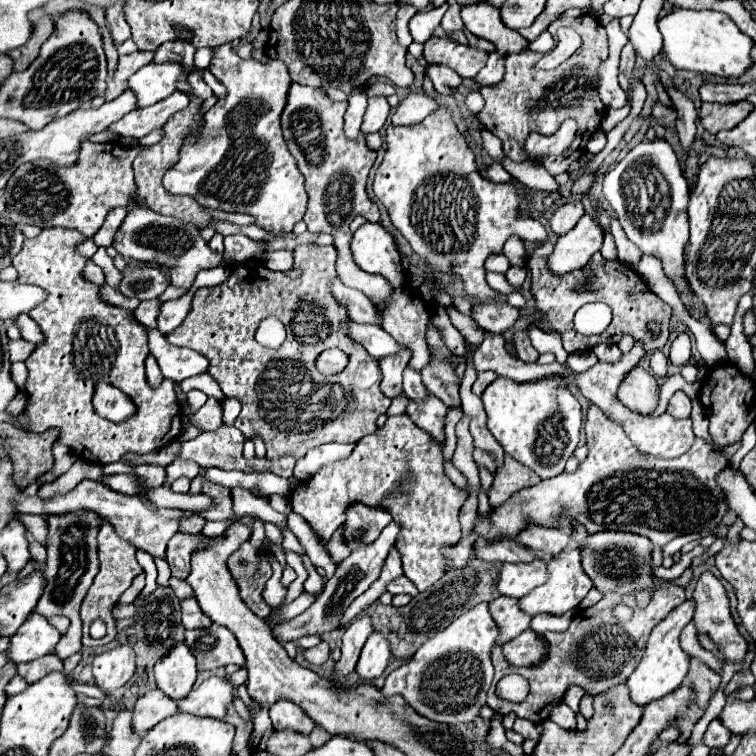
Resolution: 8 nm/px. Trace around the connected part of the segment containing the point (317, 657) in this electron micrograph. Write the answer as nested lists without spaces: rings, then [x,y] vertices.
[[[320,642],[318,646],[308,648],[308,650],[304,652],[304,658],[306,658],[310,664],[320,666],[320,664],[324,664],[324,662],[330,658],[330,648],[328,648],[326,642]]]

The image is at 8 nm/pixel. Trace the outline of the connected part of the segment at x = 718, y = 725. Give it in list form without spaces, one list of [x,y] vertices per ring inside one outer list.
[[[712,720],[702,738],[702,742],[710,748],[724,748],[728,740],[730,740],[730,730],[724,728],[724,724],[720,720]]]

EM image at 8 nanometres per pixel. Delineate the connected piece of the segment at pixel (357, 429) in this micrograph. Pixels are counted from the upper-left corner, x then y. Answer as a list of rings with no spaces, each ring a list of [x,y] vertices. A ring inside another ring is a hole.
[[[308,244],[308,246],[298,246],[298,248],[294,250],[294,266],[302,268],[302,272],[304,272],[302,278],[298,278],[298,280],[288,278],[284,272],[272,272],[272,270],[268,270],[266,266],[260,268],[258,264],[252,264],[252,266],[250,266],[250,264],[240,264],[240,266],[236,266],[236,268],[232,270],[232,276],[230,276],[224,284],[220,284],[220,286],[216,286],[216,288],[200,288],[200,290],[194,294],[192,310],[190,310],[190,314],[186,316],[184,324],[182,324],[178,330],[174,330],[170,336],[166,336],[166,340],[168,340],[170,344],[174,344],[174,346],[190,346],[192,350],[204,354],[204,356],[210,360],[210,376],[220,384],[220,388],[222,388],[222,392],[224,392],[226,396],[238,398],[240,404],[242,404],[242,412],[240,412],[238,418],[236,418],[236,428],[238,428],[242,434],[246,434],[248,438],[250,438],[250,436],[260,436],[260,438],[264,440],[264,446],[266,446],[266,458],[280,458],[280,456],[284,456],[284,454],[294,454],[296,458],[302,458],[310,448],[320,446],[320,444],[328,444],[328,442],[356,442],[356,440],[360,440],[362,436],[368,436],[368,434],[374,434],[374,432],[376,432],[376,428],[378,428],[378,426],[376,426],[378,416],[384,414],[384,412],[388,410],[388,406],[390,406],[390,400],[380,392],[382,372],[380,372],[380,368],[378,368],[378,360],[372,358],[372,356],[364,350],[364,346],[352,342],[352,340],[346,336],[346,332],[348,332],[348,326],[344,324],[346,318],[348,318],[346,308],[340,306],[336,300],[332,300],[332,296],[330,296],[328,290],[326,290],[326,282],[330,282],[330,280],[336,276],[334,264],[336,264],[336,248],[334,248],[334,246],[312,246],[312,244]],[[266,316],[276,316],[276,318],[280,318],[280,320],[286,324],[288,336],[286,336],[286,342],[284,342],[278,350],[268,350],[268,348],[264,348],[264,346],[254,346],[256,322],[264,320]],[[326,348],[340,348],[340,350],[344,350],[344,352],[348,354],[348,366],[346,366],[340,374],[336,374],[336,376],[320,376],[320,372],[316,370],[316,358],[318,358],[320,352],[324,352]]]

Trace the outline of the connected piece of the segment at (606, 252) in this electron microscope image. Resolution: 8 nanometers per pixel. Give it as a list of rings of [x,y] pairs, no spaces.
[[[604,230],[604,244],[600,248],[600,254],[608,260],[614,260],[616,258],[616,244],[614,244],[614,238],[610,234],[610,230]]]

